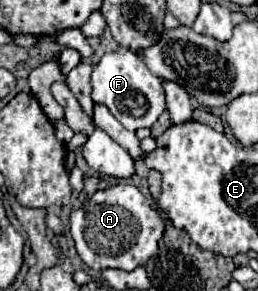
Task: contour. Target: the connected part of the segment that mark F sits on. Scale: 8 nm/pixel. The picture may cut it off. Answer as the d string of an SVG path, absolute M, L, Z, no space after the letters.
M122 48L104 54L102 60L94 66L90 82L94 104L104 104L126 130L136 132L138 128L150 128L158 120L158 116L166 110L162 80L154 76L150 68L142 62L142 58L132 50Z

